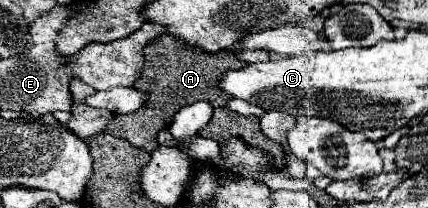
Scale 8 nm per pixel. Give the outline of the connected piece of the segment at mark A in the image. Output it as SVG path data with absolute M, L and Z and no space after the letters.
M167 34L149 42L143 48L143 56L145 56L145 64L133 88L143 90L147 94L147 102L143 102L143 106L137 112L115 114L111 118L111 124L107 124L103 132L123 138L145 152L153 152L159 146L155 138L157 132L171 126L173 116L179 112L179 108L193 104L197 100L205 100L213 106L225 106L229 100L229 94L221 92L217 88L217 82L225 72L239 70L245 66L245 62L239 60L231 50L209 54L199 48L187 48L181 40L175 40L173 36L167 36Z

